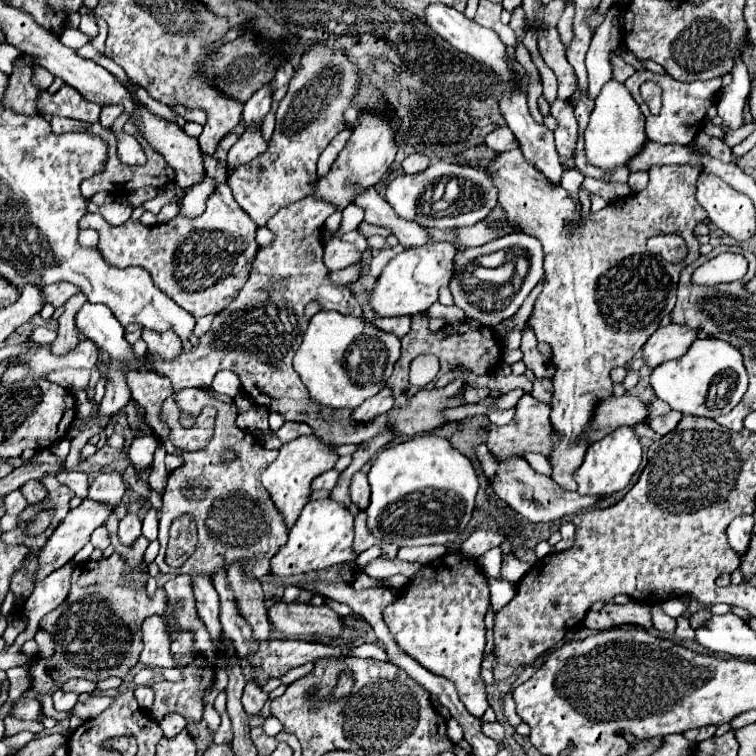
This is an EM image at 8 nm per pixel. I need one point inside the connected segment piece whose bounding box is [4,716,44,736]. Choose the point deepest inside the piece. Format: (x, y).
(12, 726)

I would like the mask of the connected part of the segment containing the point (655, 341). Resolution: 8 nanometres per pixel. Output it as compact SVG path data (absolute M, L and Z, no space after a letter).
M670 324L670 326L660 326L644 344L642 348L642 358L650 370L660 366L662 362L680 358L686 354L688 346L696 340L696 330Z

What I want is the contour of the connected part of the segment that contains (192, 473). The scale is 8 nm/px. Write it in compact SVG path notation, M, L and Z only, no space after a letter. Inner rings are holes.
M148 372L125 373L126 382L132 390L132 398L138 400L146 408L146 420L148 426L154 430L154 434L162 432L162 444L168 454L176 454L184 460L184 464L170 472L168 486L162 496L162 518L160 518L160 554L156 556L156 564L162 572L168 574L190 574L190 576L208 576L212 580L212 572L216 568L228 568L240 560L244 564L244 574L262 578L270 574L270 558L276 554L276 550L286 542L288 526L284 524L284 516L280 516L280 510L276 504L272 504L272 498L268 496L268 490L260 484L262 472L276 460L278 450L266 450L252 434L240 430L236 426L238 408L234 404L220 402L208 394L204 394L206 404L212 404L218 410L214 436L210 444L200 452L180 452L172 446L168 440L168 426L158 422L158 412L164 402L164 398L174 396L170 380L166 376L148 374ZM224 452L234 452L236 458L230 462L224 462L220 456ZM180 514L190 514L196 520L198 526L198 546L194 556L188 558L188 562L182 568L174 568L166 564L166 548L168 548L168 526L174 518Z

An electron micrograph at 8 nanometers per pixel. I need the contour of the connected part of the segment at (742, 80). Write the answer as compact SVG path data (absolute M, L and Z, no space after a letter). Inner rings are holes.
M736 60L734 68L732 68L732 84L722 88L716 100L716 108L718 108L718 116L724 120L726 124L726 132L734 132L738 128L742 128L744 118L742 118L742 110L746 104L746 98L750 94L750 78L748 78L748 70L744 66L742 60Z

